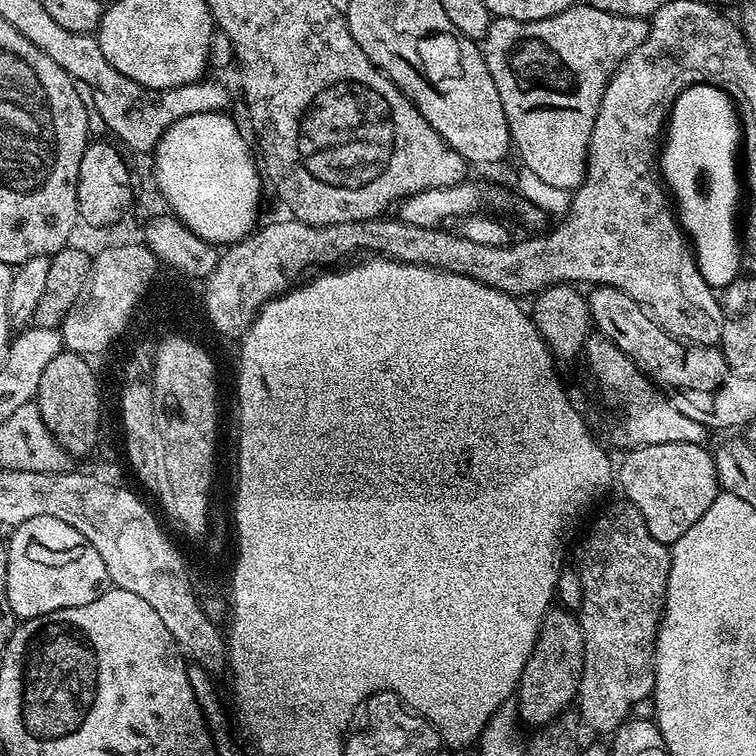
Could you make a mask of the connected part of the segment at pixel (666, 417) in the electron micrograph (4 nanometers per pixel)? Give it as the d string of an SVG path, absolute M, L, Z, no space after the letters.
M589 335L586 345L588 368L600 387L600 396L608 408L616 408L620 415L620 440L625 449L641 448L647 444L665 444L666 442L686 442L687 444L707 445L708 428L700 420L679 412L666 397L665 393L653 381L641 372L631 358L622 354L605 336Z

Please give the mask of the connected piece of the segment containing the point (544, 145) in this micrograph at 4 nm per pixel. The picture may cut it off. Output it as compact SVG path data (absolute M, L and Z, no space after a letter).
M586 2L573 3L571 8L560 12L557 16L547 16L541 20L511 20L505 16L493 19L490 30L482 41L484 61L490 70L490 78L494 78L494 86L498 86L498 98L502 98L502 110L506 114L508 133L512 136L511 147L520 155L520 164L530 169L538 178L544 179L549 186L558 186L558 190L566 190L571 193L580 187L584 181L584 175L588 169L588 147L590 146L590 134L594 130L594 122L598 118L598 110L602 106L602 94L606 94L606 86L612 80L612 75L618 70L618 66L642 42L648 37L649 21L642 16L619 16L610 14L606 10L591 8Z

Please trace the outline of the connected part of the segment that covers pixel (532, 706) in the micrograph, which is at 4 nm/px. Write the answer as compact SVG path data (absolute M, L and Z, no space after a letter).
M553 606L540 627L540 636L520 679L518 715L525 725L547 726L577 703L584 673L584 635L577 613Z

